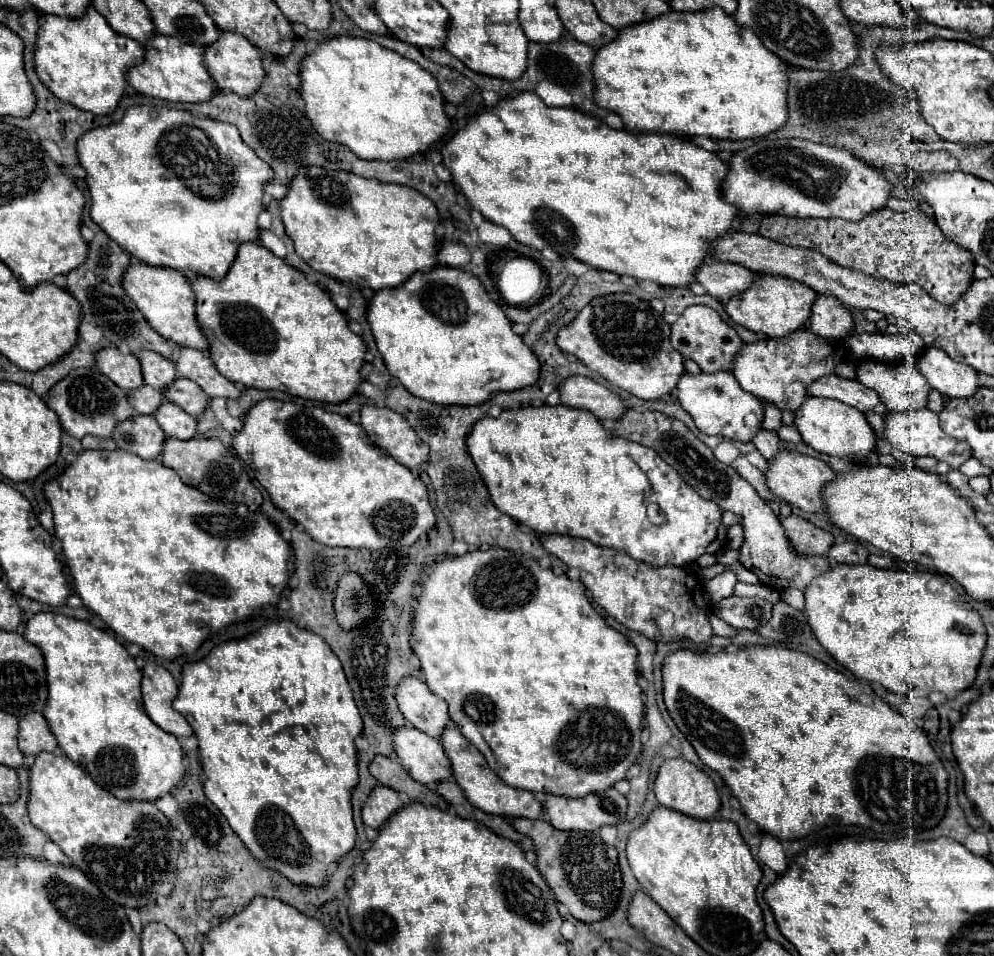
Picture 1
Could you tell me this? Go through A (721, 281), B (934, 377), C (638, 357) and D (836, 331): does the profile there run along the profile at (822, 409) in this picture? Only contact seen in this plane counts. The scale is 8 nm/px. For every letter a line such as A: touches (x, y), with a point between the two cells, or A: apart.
A: apart
B: apart
C: apart
D: apart

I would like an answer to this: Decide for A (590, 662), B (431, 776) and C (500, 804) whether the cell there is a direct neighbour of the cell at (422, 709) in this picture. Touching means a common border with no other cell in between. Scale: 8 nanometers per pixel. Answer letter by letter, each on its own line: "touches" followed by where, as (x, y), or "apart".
A: touches (441, 698)
B: touches (423, 732)
C: touches (444, 730)

